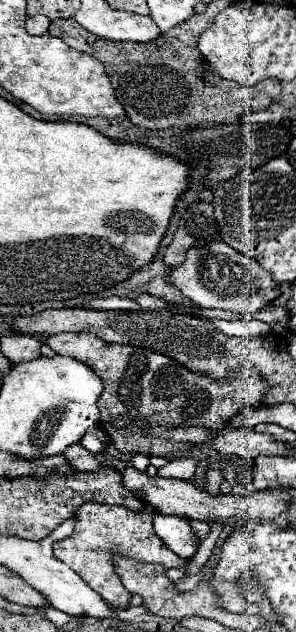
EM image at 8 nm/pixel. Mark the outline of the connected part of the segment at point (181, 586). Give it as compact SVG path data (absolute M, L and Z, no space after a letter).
M200 571L198 574L194 576L187 576L184 575L181 579L181 581L177 582L177 588L180 591L189 591L193 588L195 588L198 583L203 579L204 572Z

